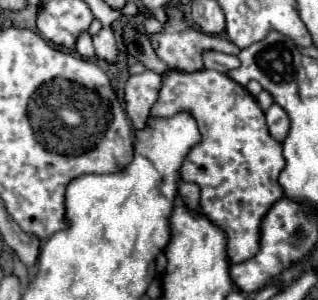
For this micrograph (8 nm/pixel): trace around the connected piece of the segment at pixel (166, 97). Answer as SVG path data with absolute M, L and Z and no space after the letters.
M169 70L165 74L161 92L157 102L151 108L151 116L157 118L169 118L175 116L177 112L189 112L197 128L201 132L201 140L189 150L185 156L179 178L183 182L193 182L201 190L201 214L213 222L219 230L225 232L227 236L227 254L233 264L245 262L251 256L255 256L261 248L261 222L265 214L271 210L271 206L283 198L283 190L277 182L279 172L285 166L283 154L281 154L281 144L269 136L267 124L265 124L265 114L257 100L235 80L231 80L227 74L221 74L217 70L199 70L199 72L179 72L179 70Z

